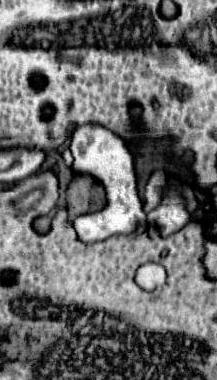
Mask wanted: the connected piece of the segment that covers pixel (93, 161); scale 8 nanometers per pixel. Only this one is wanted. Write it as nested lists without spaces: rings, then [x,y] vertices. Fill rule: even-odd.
[[[86,123],[84,127],[78,127],[74,131],[70,151],[74,157],[72,171],[94,175],[96,179],[100,179],[100,183],[106,189],[106,207],[102,211],[80,215],[78,219],[74,219],[74,229],[80,241],[98,243],[112,235],[128,235],[140,224],[146,222],[146,213],[142,211],[142,201],[136,191],[134,159],[122,137],[116,137],[112,131],[108,131],[102,125]]]

